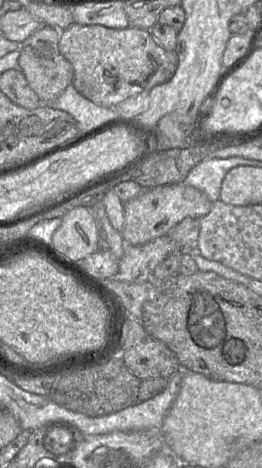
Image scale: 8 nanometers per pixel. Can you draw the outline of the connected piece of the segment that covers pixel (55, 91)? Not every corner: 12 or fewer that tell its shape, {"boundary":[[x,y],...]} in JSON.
{"boundary":[[43,26],[20,46],[19,70],[44,105],[74,78],[60,31]]}

